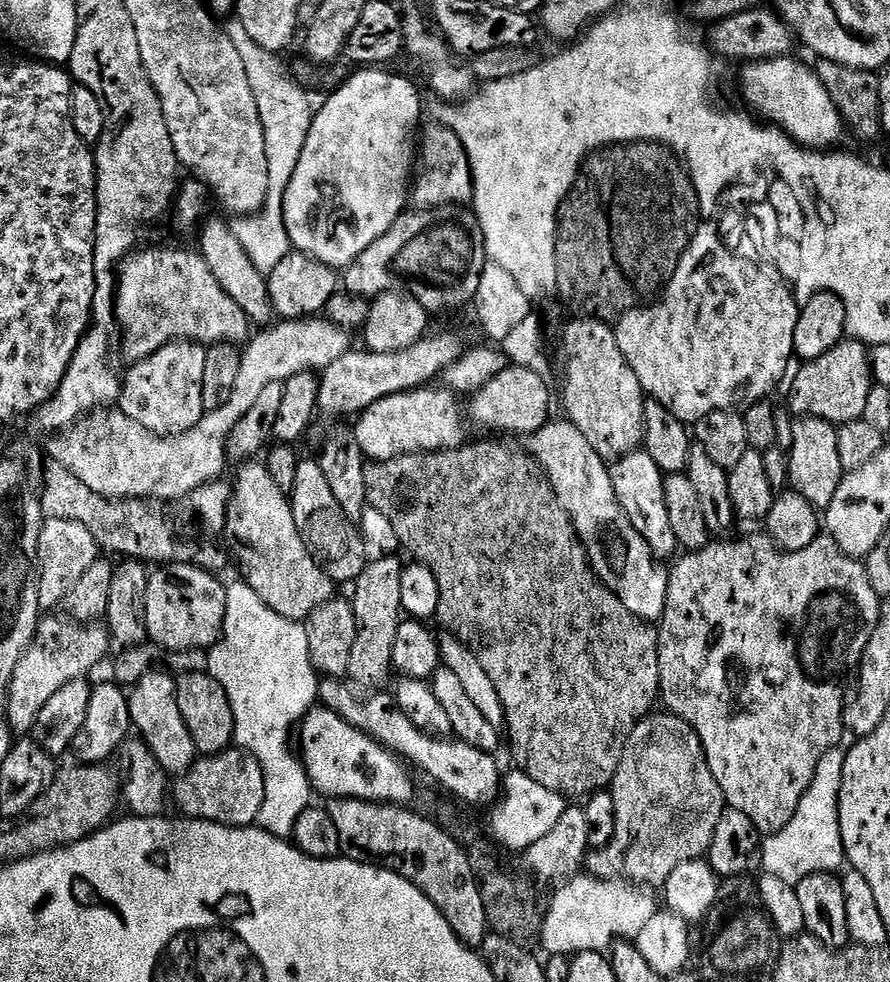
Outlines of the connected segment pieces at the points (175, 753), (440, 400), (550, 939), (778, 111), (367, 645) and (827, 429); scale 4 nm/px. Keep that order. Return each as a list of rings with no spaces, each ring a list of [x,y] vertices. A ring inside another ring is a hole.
[[[171,672],[146,674],[146,678],[131,685],[128,705],[133,729],[138,733],[139,739],[144,741],[144,745],[152,751],[154,758],[158,758],[169,777],[185,776],[196,763],[198,753],[194,738],[190,738],[190,730],[186,730],[186,722],[178,710],[176,677]]]
[[[440,386],[415,388],[412,392],[399,392],[382,398],[359,413],[356,421],[360,421],[354,425],[358,446],[362,446],[365,457],[372,462],[398,458],[411,452],[439,452],[441,448],[458,448],[466,440],[464,436],[466,416],[462,411],[462,404],[456,400],[459,399],[452,392]]]
[[[577,874],[557,888],[560,889],[547,901],[544,924],[538,935],[545,953],[554,956],[571,958],[578,952],[607,953],[617,942],[639,934],[658,911],[652,897],[655,895],[638,890],[637,885],[627,880],[599,880],[596,876]]]
[[[785,58],[752,62],[745,68],[748,69],[740,80],[744,87],[744,100],[753,108],[753,113],[760,112],[761,121],[771,122],[785,136],[813,150],[831,149],[839,145],[836,143],[843,138],[844,132],[846,136],[846,125],[840,111],[834,106],[830,94],[826,94],[826,86],[822,86],[809,65],[807,68],[799,64],[796,58]]]
[[[380,554],[369,559],[362,574],[354,582],[350,593],[354,618],[358,626],[358,638],[350,654],[350,670],[347,679],[360,690],[384,690],[393,683],[394,637],[402,619],[402,574],[401,557],[396,554]]]
[[[813,416],[793,419],[792,425],[794,446],[787,449],[791,491],[802,494],[802,498],[806,498],[806,502],[810,502],[817,510],[827,510],[830,502],[834,502],[834,494],[838,494],[838,486],[845,474],[842,458],[838,458],[837,425]]]

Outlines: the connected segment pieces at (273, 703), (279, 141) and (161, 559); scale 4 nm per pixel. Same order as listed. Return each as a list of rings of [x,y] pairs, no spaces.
[[[243,582],[229,583],[226,594],[224,631],[208,652],[208,671],[226,690],[230,706],[234,710],[235,747],[248,752],[262,766],[266,778],[266,798],[262,798],[259,827],[271,836],[291,837],[294,822],[314,799],[312,783],[294,747],[294,733],[304,715],[317,703],[320,680],[315,666],[310,662],[310,642],[306,642],[306,630],[299,620],[287,620],[282,614],[274,614],[254,590]]]
[[[243,31],[234,39],[234,46],[242,58],[242,66],[246,66],[246,78],[250,78],[250,90],[254,90],[254,98],[258,102],[258,114],[262,118],[262,130],[266,138],[266,170],[269,171],[269,185],[267,200],[259,212],[237,217],[231,225],[235,237],[241,242],[254,266],[267,276],[292,251],[289,235],[286,234],[284,195],[286,186],[290,186],[290,178],[294,178],[294,166],[298,166],[298,158],[302,158],[306,134],[310,134],[314,104],[308,101],[308,96],[304,93],[305,85],[293,78],[289,69],[288,72],[284,69],[281,57],[277,53],[262,49]]]
[[[49,459],[48,477],[44,480],[44,492],[39,493],[40,505],[45,512],[47,519],[63,518],[66,522],[78,522],[81,526],[86,526],[86,530],[90,530],[90,534],[94,534],[96,544],[105,553],[111,554],[116,558],[131,558],[143,562],[148,566],[167,566],[170,564],[195,564],[196,567],[204,569],[205,572],[213,574],[219,573],[219,568],[224,568],[228,564],[228,560],[224,557],[224,552],[216,544],[211,544],[208,540],[200,540],[195,544],[192,540],[180,536],[180,532],[176,529],[176,524],[172,521],[172,516],[168,513],[169,505],[163,500],[151,500],[150,498],[130,498],[129,500],[111,500],[108,496],[98,494],[94,490],[90,490],[90,486],[86,486],[86,482],[74,478],[74,474],[70,470],[66,470],[66,466],[62,466],[62,462]]]

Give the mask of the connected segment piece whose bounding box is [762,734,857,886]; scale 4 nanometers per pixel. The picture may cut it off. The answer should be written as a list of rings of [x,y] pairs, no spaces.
[[[846,734],[840,739],[839,746],[825,754],[822,762],[818,762],[810,790],[802,794],[802,802],[798,802],[798,810],[794,810],[794,818],[790,818],[790,822],[786,822],[778,834],[763,837],[762,868],[767,875],[782,878],[782,882],[794,886],[802,882],[802,878],[810,878],[810,874],[839,873],[845,867],[838,798],[842,790],[842,770],[846,766],[848,749],[854,747],[856,742],[857,737]]]

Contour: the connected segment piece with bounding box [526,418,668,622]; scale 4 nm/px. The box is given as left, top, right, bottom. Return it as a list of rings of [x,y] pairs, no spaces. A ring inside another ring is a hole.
[[[560,418],[557,424],[556,421],[549,422],[545,428],[535,432],[533,436],[527,437],[526,451],[528,455],[539,462],[544,473],[548,475],[548,481],[554,486],[554,494],[558,494],[558,502],[562,502],[585,550],[588,551],[588,560],[592,563],[592,569],[596,571],[596,577],[616,595],[622,602],[622,606],[626,606],[626,610],[634,613],[639,620],[659,621],[666,606],[668,572],[656,565],[659,564],[657,557],[652,555],[642,534],[638,534],[638,530],[634,530],[630,518],[622,510],[622,506],[614,494],[609,465],[592,449],[590,442],[586,442],[586,438],[582,438],[582,432],[578,430],[578,426],[568,423],[564,418]]]

